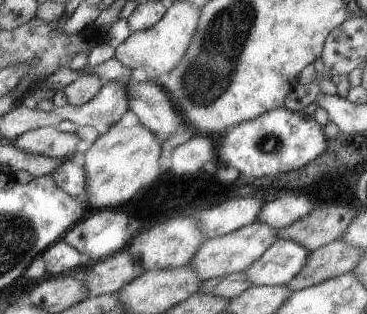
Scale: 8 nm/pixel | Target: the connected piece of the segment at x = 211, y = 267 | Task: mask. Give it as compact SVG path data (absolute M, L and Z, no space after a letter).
M254 221L237 231L230 231L224 236L206 239L205 244L193 256L188 266L194 269L204 281L214 277L228 276L232 273L243 273L251 264L260 259L261 255L264 255L277 240L275 228L260 221Z

